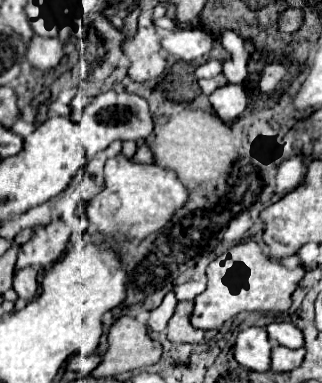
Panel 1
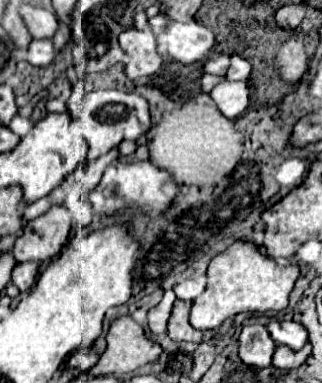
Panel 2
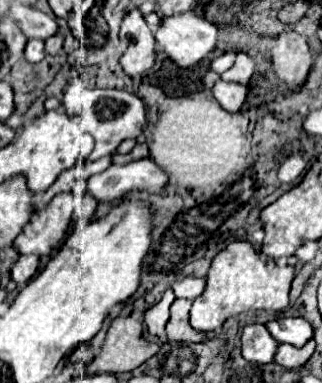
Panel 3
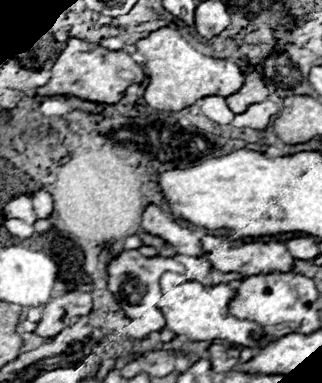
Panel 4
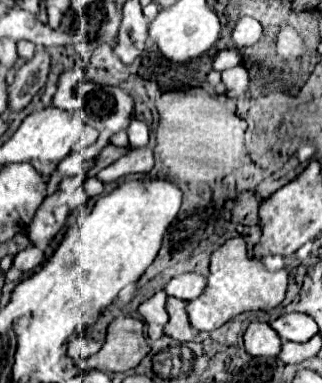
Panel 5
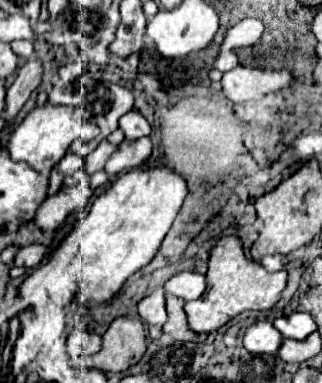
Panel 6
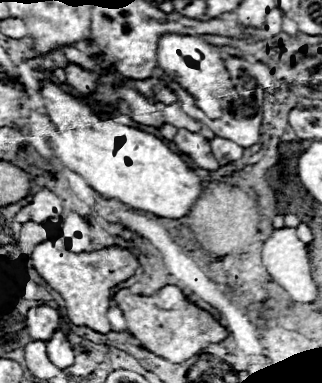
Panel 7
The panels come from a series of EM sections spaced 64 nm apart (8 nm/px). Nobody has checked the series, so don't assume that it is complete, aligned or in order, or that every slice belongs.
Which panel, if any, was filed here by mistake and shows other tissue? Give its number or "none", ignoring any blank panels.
none

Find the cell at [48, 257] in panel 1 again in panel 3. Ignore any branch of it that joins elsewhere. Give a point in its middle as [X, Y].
[48, 228]

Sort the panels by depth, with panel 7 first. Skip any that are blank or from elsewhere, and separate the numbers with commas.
7, 6, 5, 4, 3, 2, 1

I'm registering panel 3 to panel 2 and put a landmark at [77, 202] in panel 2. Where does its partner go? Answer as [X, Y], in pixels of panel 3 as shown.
[77, 202]

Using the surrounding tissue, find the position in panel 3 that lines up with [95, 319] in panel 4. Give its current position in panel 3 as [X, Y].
[107, 59]

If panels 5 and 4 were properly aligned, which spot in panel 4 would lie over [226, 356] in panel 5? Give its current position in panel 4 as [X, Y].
[244, 35]

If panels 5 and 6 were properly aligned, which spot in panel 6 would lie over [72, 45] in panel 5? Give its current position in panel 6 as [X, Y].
[72, 45]

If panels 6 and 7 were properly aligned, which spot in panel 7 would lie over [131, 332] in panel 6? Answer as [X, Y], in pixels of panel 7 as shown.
[17, 191]

